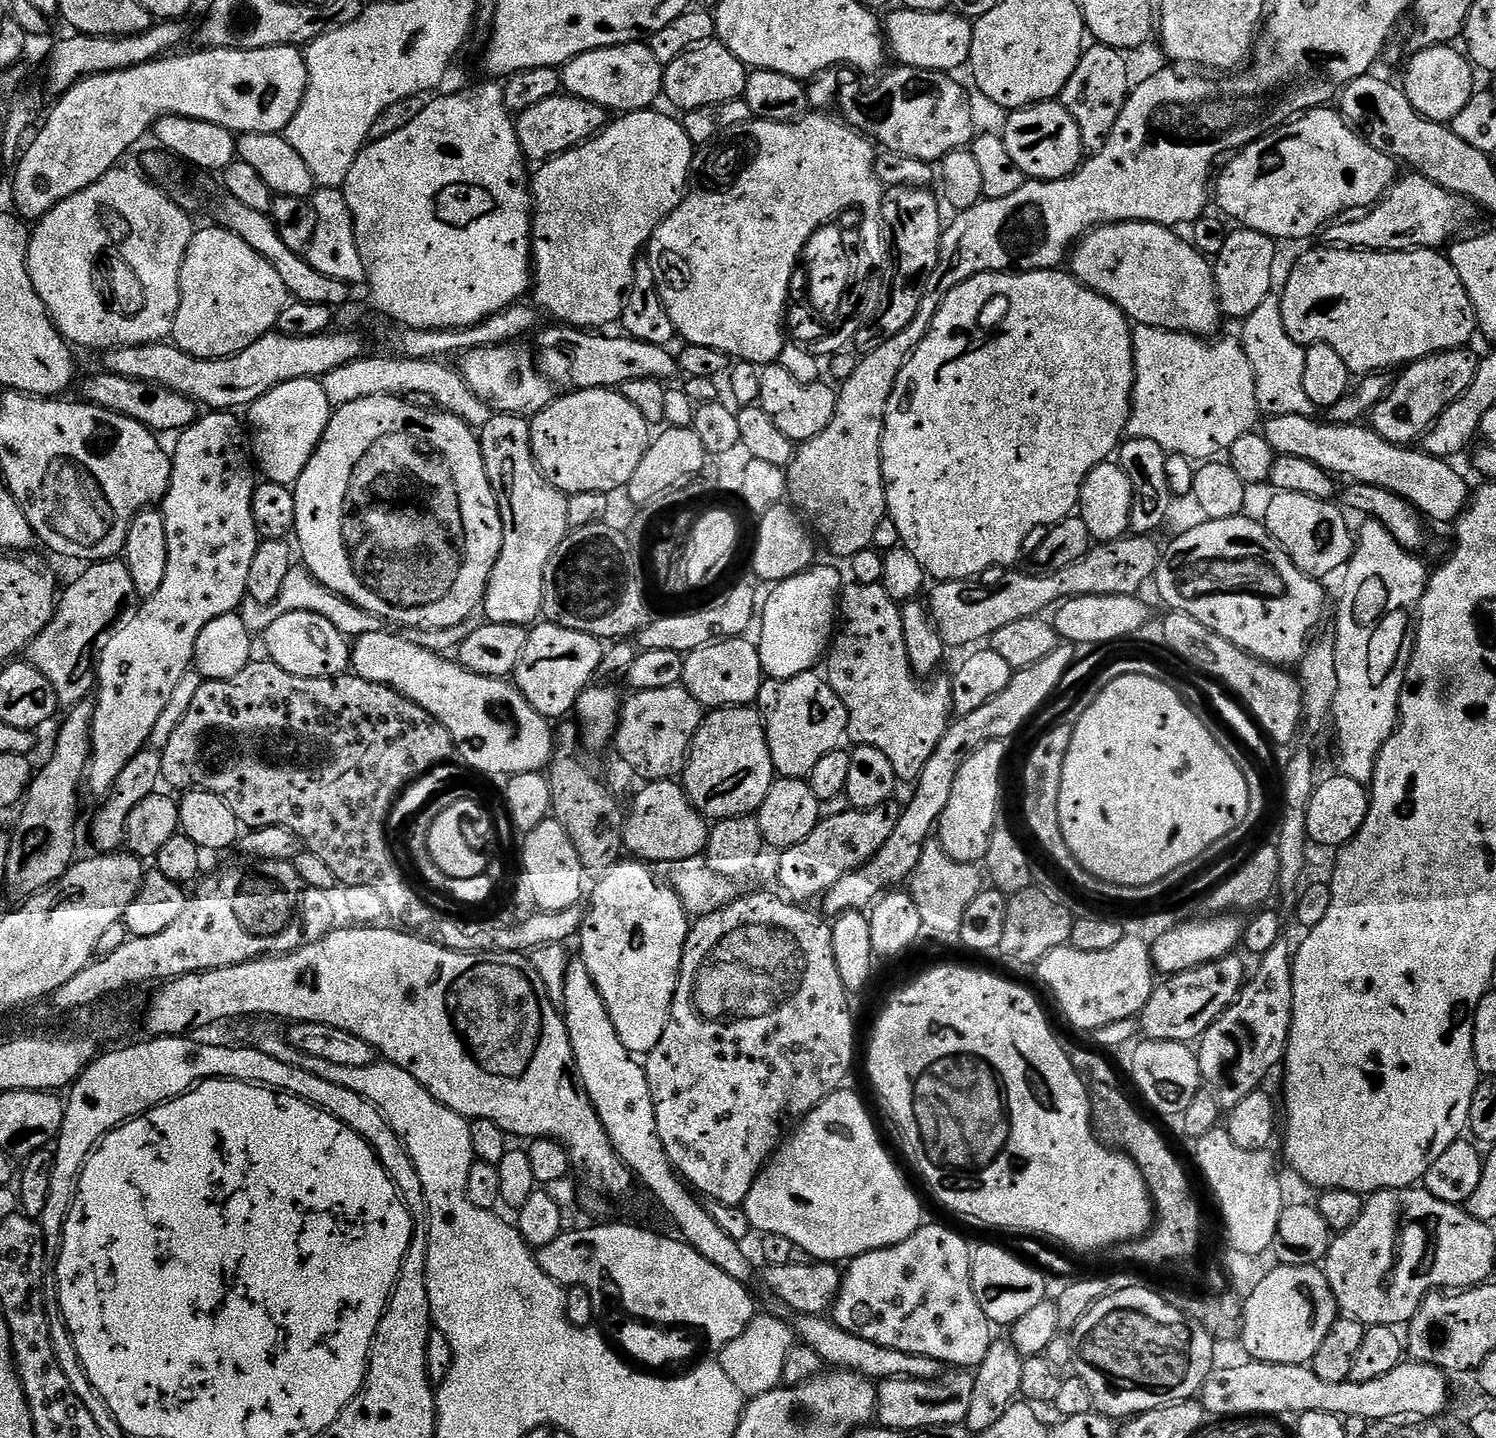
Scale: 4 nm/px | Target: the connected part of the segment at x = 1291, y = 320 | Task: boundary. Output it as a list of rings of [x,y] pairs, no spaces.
[[[1319,246],[1304,252],[1296,260],[1296,265],[1288,272],[1288,281],[1284,284],[1284,292],[1279,293],[1281,302],[1282,322],[1285,324],[1286,333],[1298,345],[1325,344],[1330,350],[1335,350],[1338,358],[1346,362],[1349,372],[1353,374],[1384,374],[1387,368],[1399,369],[1432,356],[1436,352],[1445,352],[1455,348],[1471,345],[1472,335],[1477,335],[1476,311],[1470,302],[1470,294],[1466,294],[1466,286],[1462,286],[1462,278],[1454,270],[1443,251],[1430,248],[1416,248],[1413,252],[1366,252],[1358,248],[1330,248]]]

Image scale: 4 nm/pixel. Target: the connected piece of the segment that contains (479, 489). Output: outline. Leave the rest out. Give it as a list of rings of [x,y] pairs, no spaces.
[[[375,396],[350,402],[333,411],[320,444],[295,482],[294,491],[296,494],[294,540],[300,543],[299,559],[301,556],[304,559],[301,560],[303,567],[331,592],[336,592],[342,598],[354,602],[354,606],[375,616],[381,616],[389,625],[401,624],[400,628],[404,630],[467,625],[471,616],[481,611],[488,579],[494,570],[494,562],[498,562],[498,554],[502,550],[504,527],[492,483],[486,474],[477,433],[466,422],[443,410],[431,412],[425,408],[410,406],[405,398],[399,396]]]

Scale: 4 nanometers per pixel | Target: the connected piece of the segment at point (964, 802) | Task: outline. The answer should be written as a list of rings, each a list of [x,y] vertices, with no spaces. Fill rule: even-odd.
[[[991,740],[978,749],[973,756],[966,758],[958,778],[954,778],[954,790],[950,802],[940,815],[938,842],[954,858],[963,864],[979,865],[990,850],[990,838],[994,834],[1000,812],[1000,775],[1004,772],[1004,759],[1008,756],[1009,745],[1003,740]]]

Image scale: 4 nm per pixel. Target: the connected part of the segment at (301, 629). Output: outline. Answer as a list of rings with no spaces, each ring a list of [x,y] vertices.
[[[291,612],[282,614],[270,622],[268,629],[262,633],[262,640],[268,647],[267,659],[273,660],[286,674],[298,674],[298,678],[332,678],[343,676],[350,668],[350,640],[343,636],[338,626],[333,626],[322,614],[310,614],[309,612]]]

